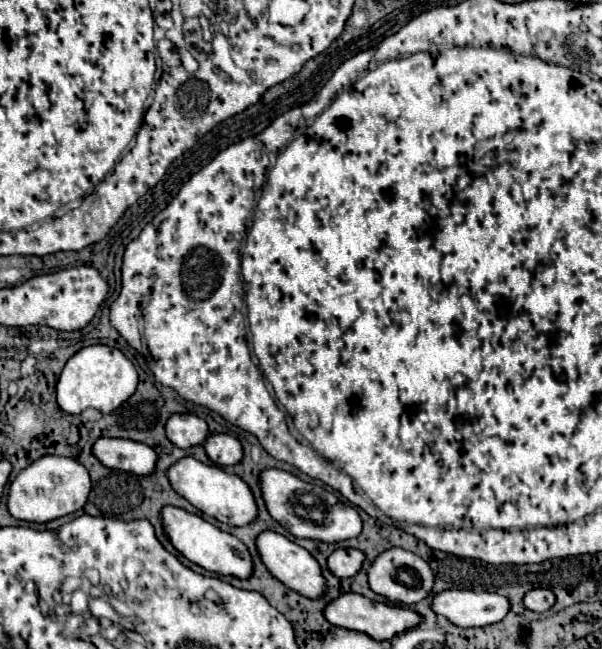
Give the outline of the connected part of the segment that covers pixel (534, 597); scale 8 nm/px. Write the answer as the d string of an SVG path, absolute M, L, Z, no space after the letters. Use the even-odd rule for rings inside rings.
M534 588L524 596L526 608L534 610L534 612L546 612L546 610L550 610L554 606L554 602L556 602L554 592L546 590L546 588Z

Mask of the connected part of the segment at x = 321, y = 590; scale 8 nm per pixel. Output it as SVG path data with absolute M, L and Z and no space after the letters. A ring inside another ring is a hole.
M266 530L258 536L256 540L256 546L258 546L258 552L262 556L262 562L266 564L266 568L272 572L272 576L276 576L284 586L288 586L290 590L302 594L302 596L308 596L308 598L322 598L326 592L328 592L328 584L326 584L326 578L322 576L322 570L320 570L320 564L316 562L316 558L304 550L302 546L298 546L296 542L288 540L286 536L278 534L278 532L272 532L272 530Z

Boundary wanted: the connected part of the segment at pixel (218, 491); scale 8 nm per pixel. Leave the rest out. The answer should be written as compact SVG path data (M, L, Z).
M186 456L168 470L168 478L172 488L180 496L184 496L192 506L202 510L206 516L216 518L218 522L224 522L230 526L244 526L258 516L258 506L248 484L240 476L228 474L218 466L208 466Z

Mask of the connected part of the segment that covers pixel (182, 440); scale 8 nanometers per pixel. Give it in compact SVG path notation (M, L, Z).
M172 414L166 424L166 436L178 448L192 448L204 444L208 438L208 424L194 414Z

